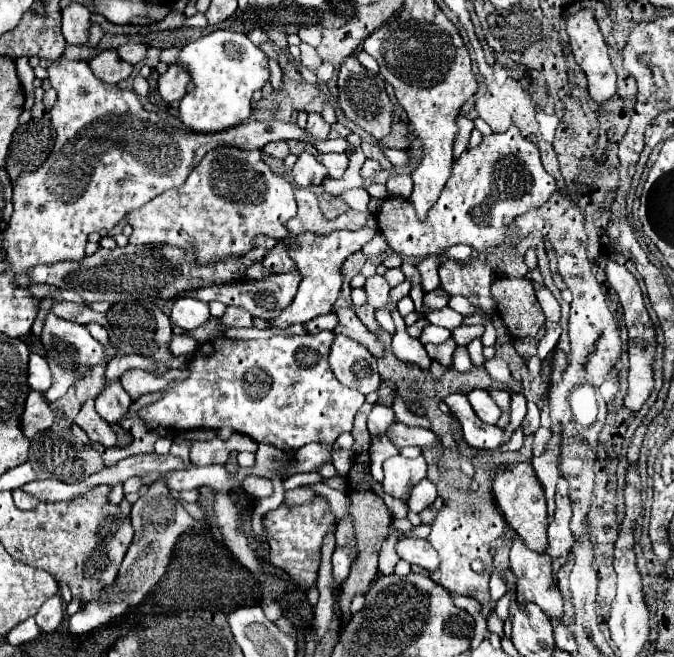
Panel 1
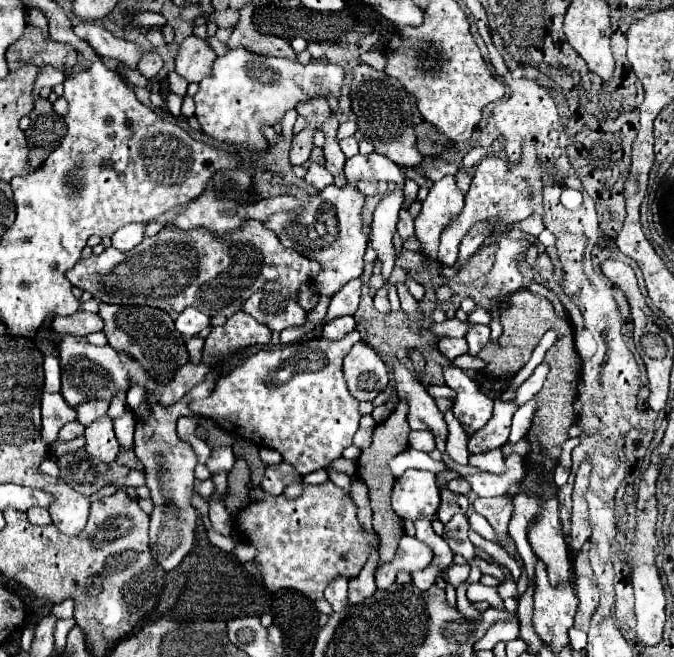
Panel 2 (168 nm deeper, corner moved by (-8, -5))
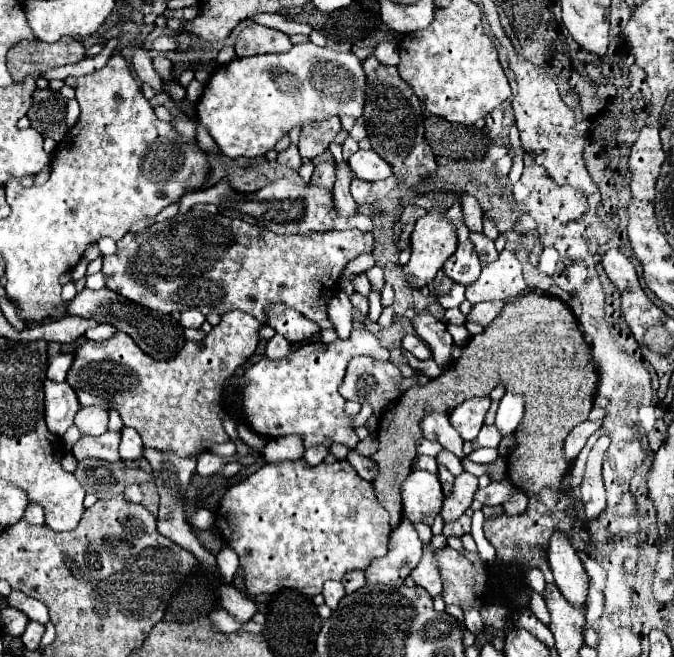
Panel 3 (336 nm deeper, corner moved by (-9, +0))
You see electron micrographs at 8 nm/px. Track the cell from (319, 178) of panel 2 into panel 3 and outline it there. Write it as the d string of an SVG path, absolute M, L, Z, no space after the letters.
M320 163L314 169L310 185L318 185L318 187L324 187L324 189L332 191L334 181L336 181L336 167L330 165L330 163Z

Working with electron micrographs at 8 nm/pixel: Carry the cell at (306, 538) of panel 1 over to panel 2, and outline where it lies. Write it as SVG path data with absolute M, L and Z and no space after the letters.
M325 482L325 484L319 484L319 486L305 486L303 494L301 494L297 500L287 500L285 496L271 496L271 494L265 494L265 500L263 500L263 502L259 502L259 504L249 504L245 510L239 512L239 516L237 516L237 526L239 526L241 534L249 538L249 544L253 544L253 546L259 550L259 554L257 554L255 560L257 560L259 570L261 570L261 574L263 574L265 586L267 586L271 592L275 592L275 590L279 590L279 588L293 588L293 590L299 590L301 594L305 594L305 596L311 598L311 600L321 600L325 586L327 586L333 578L337 578L337 576L355 578L355 576L359 574L359 570L363 568L363 564L367 562L369 550L371 550L371 540L367 538L367 534L361 530L361 526L359 526L359 522L357 522L357 506L355 506L355 502L351 500L349 494L345 494L345 492L343 492L341 488L337 488L333 482Z

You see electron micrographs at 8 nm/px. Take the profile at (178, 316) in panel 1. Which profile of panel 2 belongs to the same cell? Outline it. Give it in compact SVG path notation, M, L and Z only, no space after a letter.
M189 306L179 314L179 318L175 320L175 326L183 336L197 336L203 328L211 326L211 318L205 316L201 310Z

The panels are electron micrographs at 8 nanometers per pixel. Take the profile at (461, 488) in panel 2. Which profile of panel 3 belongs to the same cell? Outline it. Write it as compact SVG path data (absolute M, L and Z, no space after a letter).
M466 471L462 475L458 475L454 481L454 489L445 498L442 506L441 516L444 523L458 521L460 515L470 507L476 491L478 491L478 477L466 473Z

